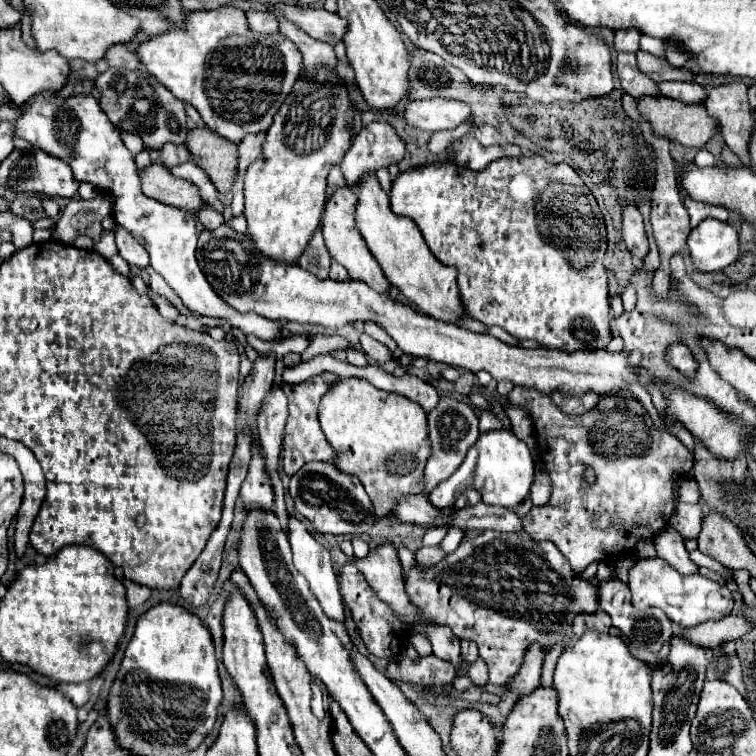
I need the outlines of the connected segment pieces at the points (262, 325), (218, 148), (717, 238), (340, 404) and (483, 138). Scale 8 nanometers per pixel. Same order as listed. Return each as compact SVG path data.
M42 92L24 104L14 104L12 100L6 100L6 104L20 110L20 116L14 124L16 138L24 138L34 148L40 148L44 152L50 152L52 156L58 156L60 160L66 160L66 164L72 166L74 176L80 182L90 182L100 190L112 192L114 220L120 226L124 226L146 248L154 272L160 274L170 284L170 288L178 294L178 298L190 312L224 320L244 336L254 334L260 340L278 340L278 342L290 338L290 332L282 328L282 322L266 320L256 312L246 312L246 314L234 312L234 308L230 308L212 290L212 286L208 284L206 276L202 274L196 262L198 232L196 232L194 216L188 210L166 206L162 202L146 198L140 192L140 178L138 178L138 168L134 164L134 156L124 146L120 130L108 120L108 116L102 112L102 108L98 106L92 94L62 98L60 92L52 92L52 94Z
M194 128L188 132L186 148L194 160L214 182L220 194L230 192L234 172L238 168L236 144L210 132L208 128Z
M706 218L688 234L688 248L692 262L700 272L716 272L736 262L738 232L730 224Z
M360 378L338 380L326 396L322 396L318 408L320 428L336 452L334 466L342 472L350 472L364 484L376 520L386 518L386 512L394 508L394 500L406 492L420 492L422 474L410 470L410 466L426 466L430 454L430 440L426 432L426 412L406 396L380 390Z
M484 124L484 126L480 126L480 128L476 128L476 140L478 142L482 142L484 146L492 146L494 144L494 140L496 140L496 128L492 128L492 126L488 126L488 124Z

